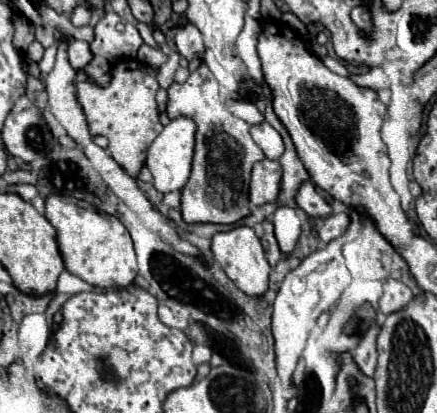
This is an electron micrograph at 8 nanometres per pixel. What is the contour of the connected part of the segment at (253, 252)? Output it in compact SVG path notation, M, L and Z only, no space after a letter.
M235 227L231 231L225 231L225 233L217 233L213 237L213 257L215 261L221 265L221 269L227 273L227 277L249 297L255 297L259 299L267 289L269 289L269 273L271 273L271 267L265 259L265 253L263 253L263 247L261 247L261 241L259 237L255 235L255 231L251 227Z

